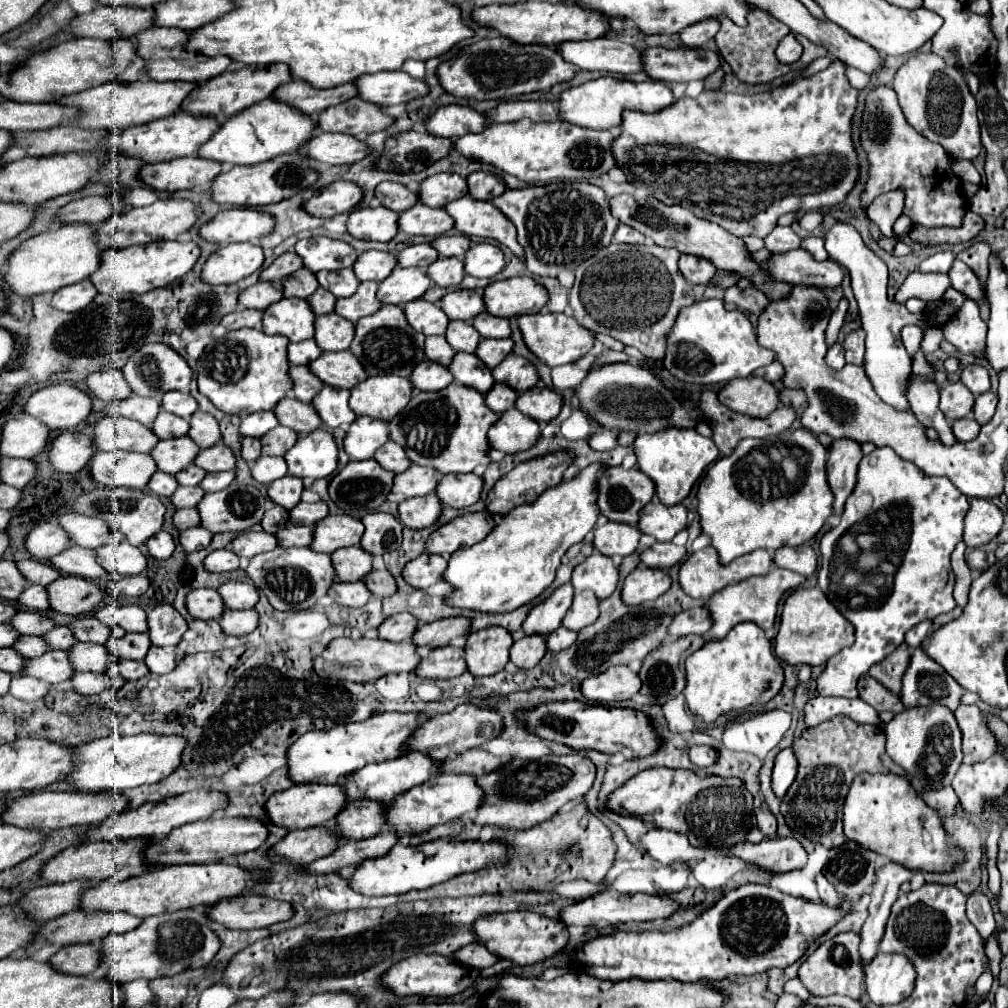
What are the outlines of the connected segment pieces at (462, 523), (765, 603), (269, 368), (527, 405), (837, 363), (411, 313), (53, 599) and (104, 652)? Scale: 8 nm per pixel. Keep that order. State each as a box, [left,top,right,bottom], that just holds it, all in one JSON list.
[[426,511,494,555],[704,567,804,641],[196,329,292,417],[516,387,562,421],[826,349,846,369],[404,299,450,335],[46,575,102,615],[68,643,108,673]]

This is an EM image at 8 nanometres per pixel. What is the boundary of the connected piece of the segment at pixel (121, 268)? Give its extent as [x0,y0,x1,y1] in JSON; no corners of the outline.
[90,243,200,295]

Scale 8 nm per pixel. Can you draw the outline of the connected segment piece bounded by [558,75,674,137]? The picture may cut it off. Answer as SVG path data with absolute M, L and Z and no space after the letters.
M600 77L588 83L582 83L578 87L570 87L560 93L558 97L558 117L562 121L588 127L588 129L616 129L616 137L620 134L620 111L634 109L634 111L660 111L662 107L668 107L674 103L672 91L666 83L660 81L644 81L644 83L632 83L626 79L616 77Z

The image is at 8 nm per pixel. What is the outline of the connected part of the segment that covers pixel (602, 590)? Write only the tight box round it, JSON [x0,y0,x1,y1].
[572,551,618,599]

